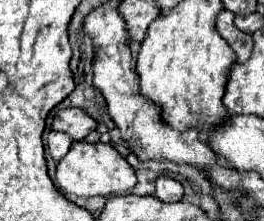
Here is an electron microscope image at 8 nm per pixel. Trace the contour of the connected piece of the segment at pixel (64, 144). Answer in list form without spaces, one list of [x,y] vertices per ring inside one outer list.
[[[50,131],[50,135],[48,135],[48,149],[50,149],[52,159],[54,159],[54,161],[60,161],[60,159],[68,153],[68,149],[70,149],[72,143],[74,143],[74,139],[68,137],[66,133]]]

